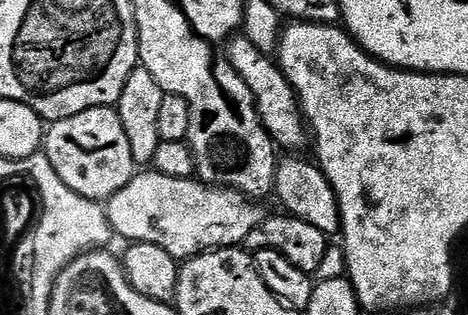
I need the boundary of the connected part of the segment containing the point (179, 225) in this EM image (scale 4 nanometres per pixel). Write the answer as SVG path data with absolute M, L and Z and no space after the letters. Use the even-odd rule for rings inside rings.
M140 171L133 177L130 183L126 183L126 187L122 187L122 191L118 191L106 203L108 211L108 222L112 224L112 232L117 238L125 237L125 242L135 243L154 243L154 247L162 247L162 251L170 251L170 255L174 255L178 259L187 259L196 257L200 253L207 253L214 249L231 249L244 245L246 235L250 235L250 231L254 227L262 224L266 216L266 210L263 209L263 204L257 203L253 198L244 196L243 193L236 189L222 189L215 185L206 185L199 179L170 179L170 175L162 175L155 171Z

